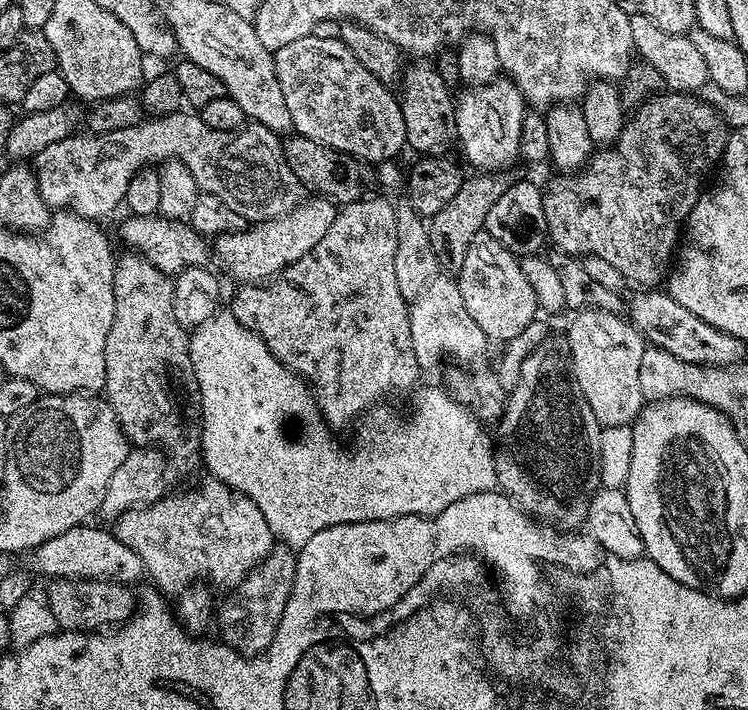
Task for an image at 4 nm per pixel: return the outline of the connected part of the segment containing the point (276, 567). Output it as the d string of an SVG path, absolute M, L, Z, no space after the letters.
M287 546L273 547L261 564L255 564L242 578L242 582L227 593L224 601L219 601L214 612L214 620L220 624L219 639L229 644L242 656L259 656L274 642L278 622L282 622L282 610L290 598L294 586L297 553Z

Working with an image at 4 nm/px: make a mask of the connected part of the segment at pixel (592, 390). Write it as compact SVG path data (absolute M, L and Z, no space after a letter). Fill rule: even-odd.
M586 308L577 311L573 316L576 317L573 318L568 332L566 331L568 352L572 355L572 372L576 375L586 402L590 402L590 410L594 410L596 421L605 428L631 425L646 403L642 386L638 386L638 365L642 363L642 354L646 347L644 336L623 315L601 308Z

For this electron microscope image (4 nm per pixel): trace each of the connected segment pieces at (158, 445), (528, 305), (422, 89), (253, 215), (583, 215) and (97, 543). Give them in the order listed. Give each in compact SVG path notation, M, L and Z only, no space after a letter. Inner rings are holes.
M132 250L127 253L129 256L120 256L116 262L114 270L114 278L112 285L114 286L114 322L110 322L110 334L106 334L106 350L104 357L106 358L106 378L104 379L103 395L106 397L108 405L114 410L114 414L118 418L118 422L122 426L125 436L128 437L129 445L138 448L156 448L159 452L164 453L167 463L172 464L180 472L192 472L202 460L200 450L200 419L202 418L202 394L198 386L198 378L194 374L194 362L190 362L190 339L189 329L180 325L178 318L174 318L174 294L172 286L173 277L167 272L158 270L158 266L154 266L139 252Z
M486 231L479 232L474 242L470 242L466 262L462 262L462 270L458 273L458 283L462 302L466 302L466 310L470 310L470 318L478 322L489 341L516 339L532 320L537 319L534 286L530 286L526 274L522 274L518 256Z
M420 58L403 69L402 79L398 84L398 99L400 109L402 110L402 118L406 126L406 134L404 135L407 147L413 148L416 154L440 154L457 143L456 138L456 106L454 103L454 92L446 86L446 83L439 76L435 63L429 62L427 59Z
M187 111L145 118L126 130L110 130L110 134L73 134L46 146L34 157L34 175L45 204L52 210L71 210L87 220L99 221L100 216L108 216L116 207L119 209L123 205L126 186L130 186L141 168L156 166L171 159L181 160L187 166L200 192L209 192L214 194L214 198L222 198L222 202L226 202L234 214L242 214L245 222L281 216L300 203L302 189L298 178L294 178L294 170L290 170L286 162L284 145L277 133L255 122L235 130L214 130L202 122L199 114Z
M671 90L653 96L652 99L641 104L639 108L635 109L625 119L624 128L621 130L621 134L617 137L614 144L593 151L592 155L588 157L587 164L575 174L556 174L556 177L549 182L548 186L546 185L546 191L543 193L543 197L548 234L551 243L559 251L566 252L577 258L586 255L598 255L599 258L606 258L607 262L610 262L618 270L625 281L630 282L630 280L633 280L634 283L640 284L636 286L644 290L655 289L667 281L669 271L674 264L674 253L681 243L682 233L685 231L688 223L688 215L692 212L692 207L698 202L700 193L705 191L706 183L704 184L704 179L708 175L710 175L709 177L713 175L720 157L724 155L724 147L730 135L730 128L724 125L723 118L706 101L699 100L700 98L696 94L673 92Z
M85 522L31 549L31 571L52 580L113 580L116 584L135 585L135 580L146 572L142 558L138 558L138 554L134 554L134 550L109 529L107 532L104 528L92 526Z

